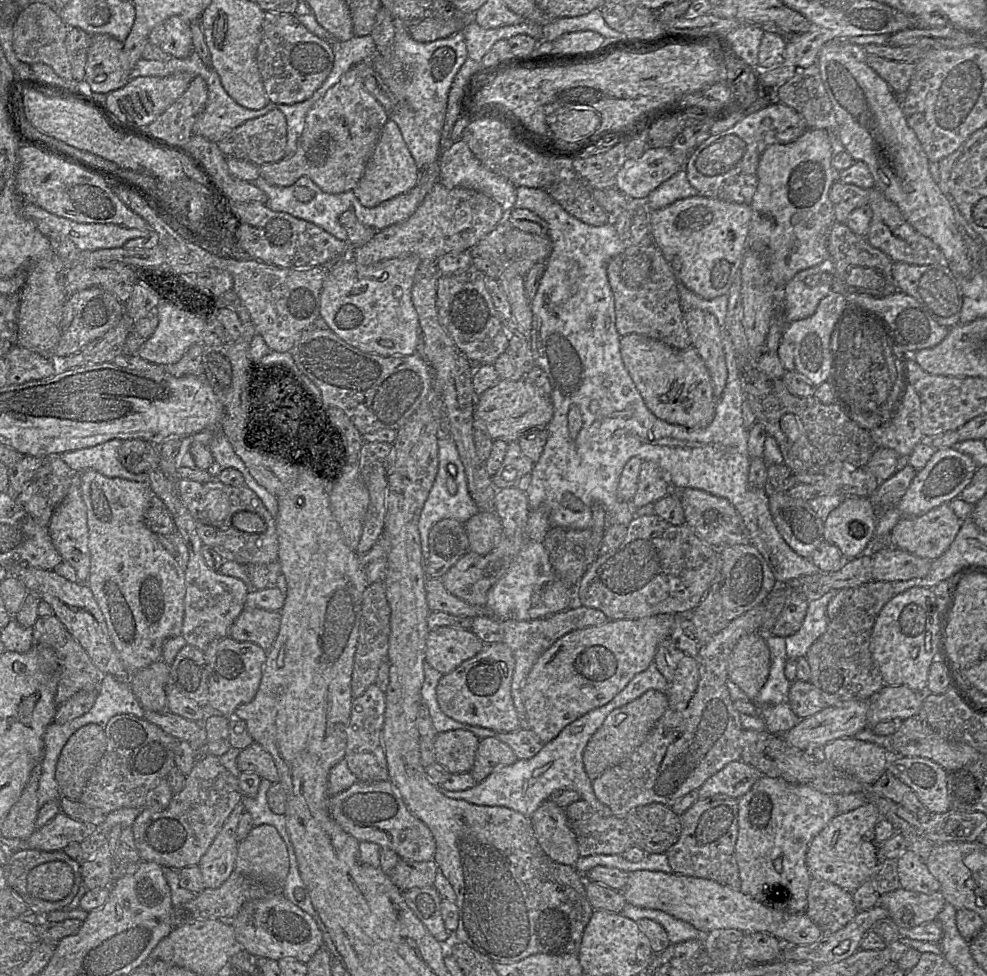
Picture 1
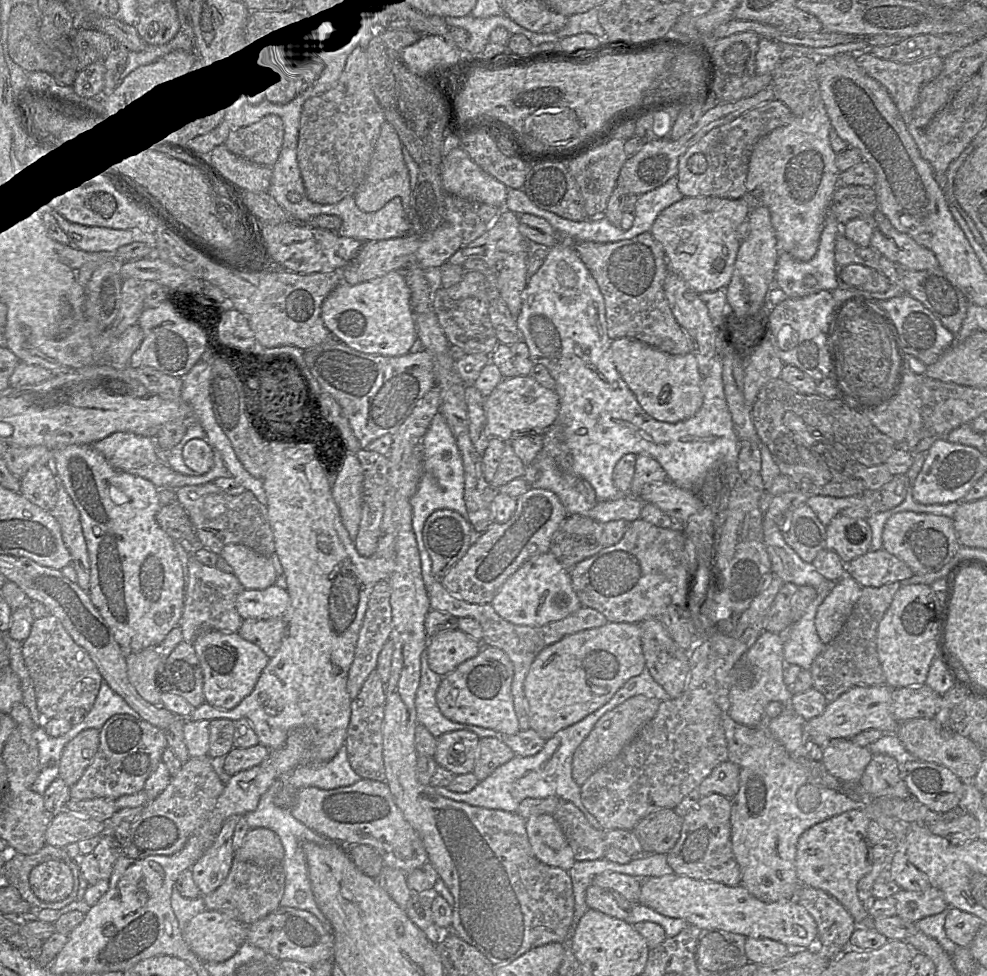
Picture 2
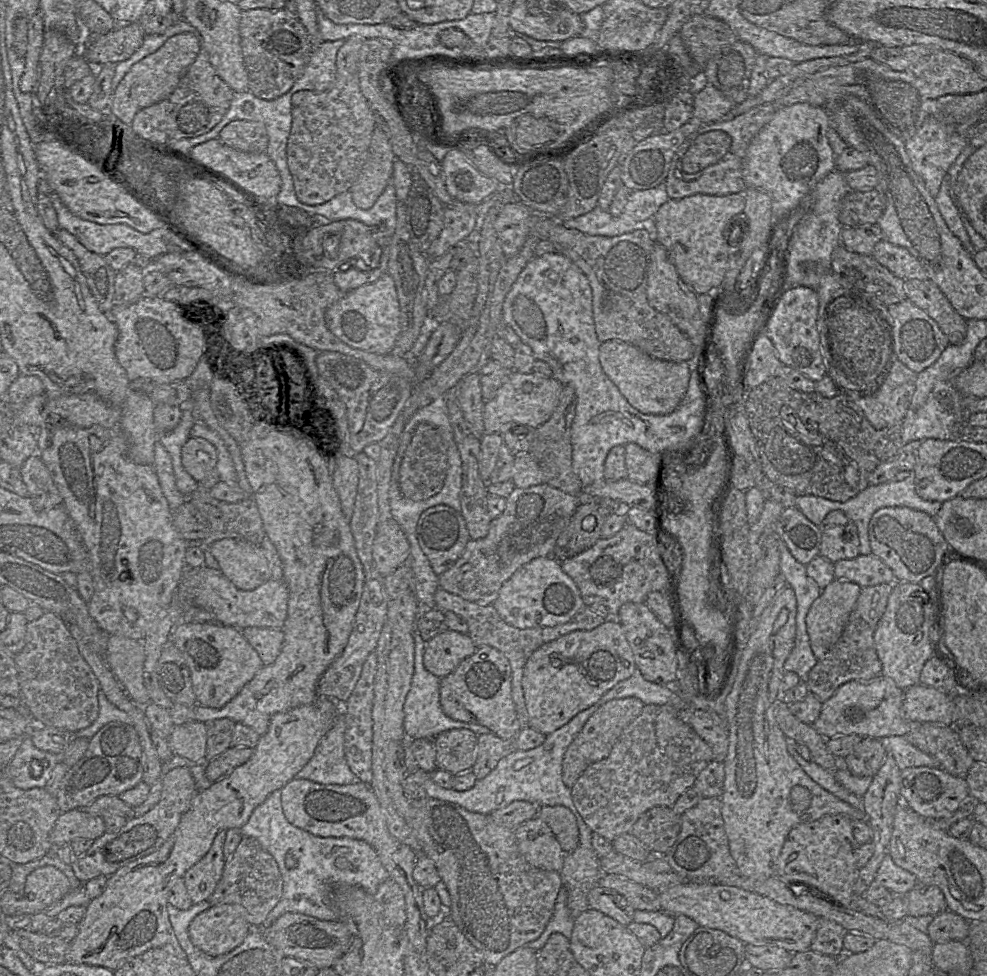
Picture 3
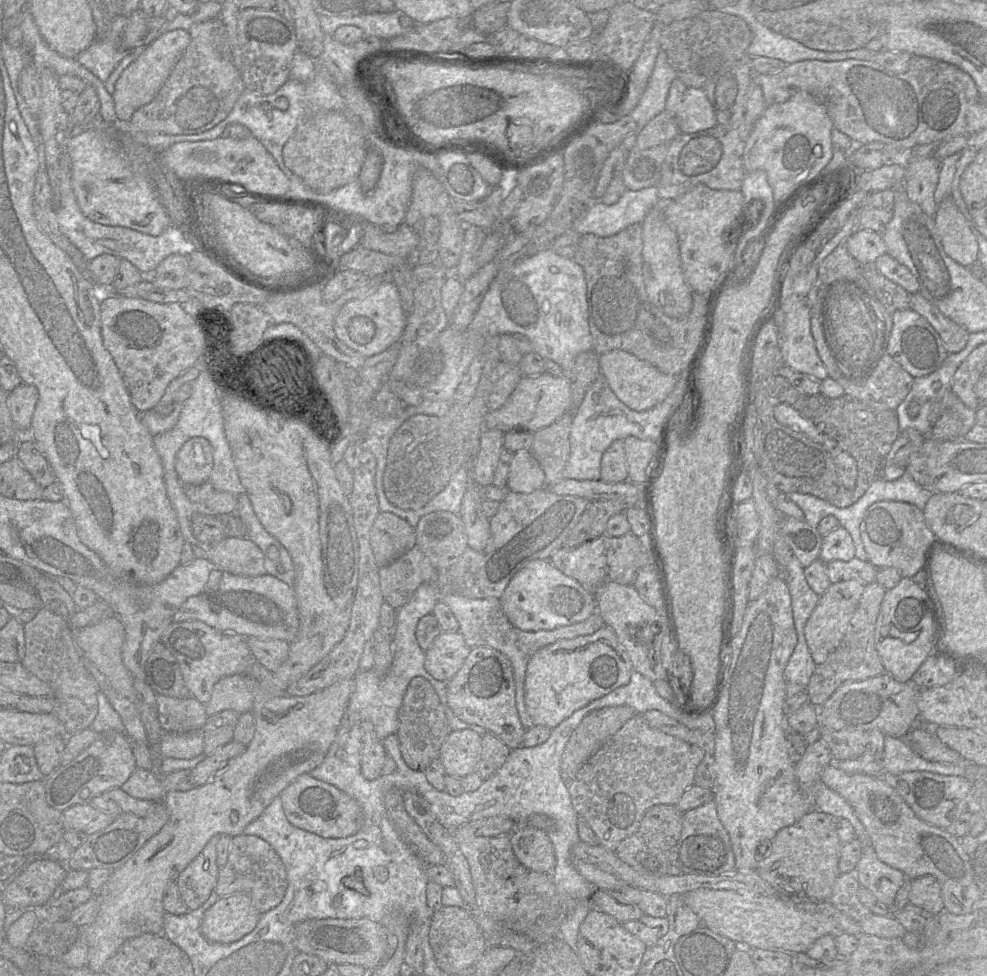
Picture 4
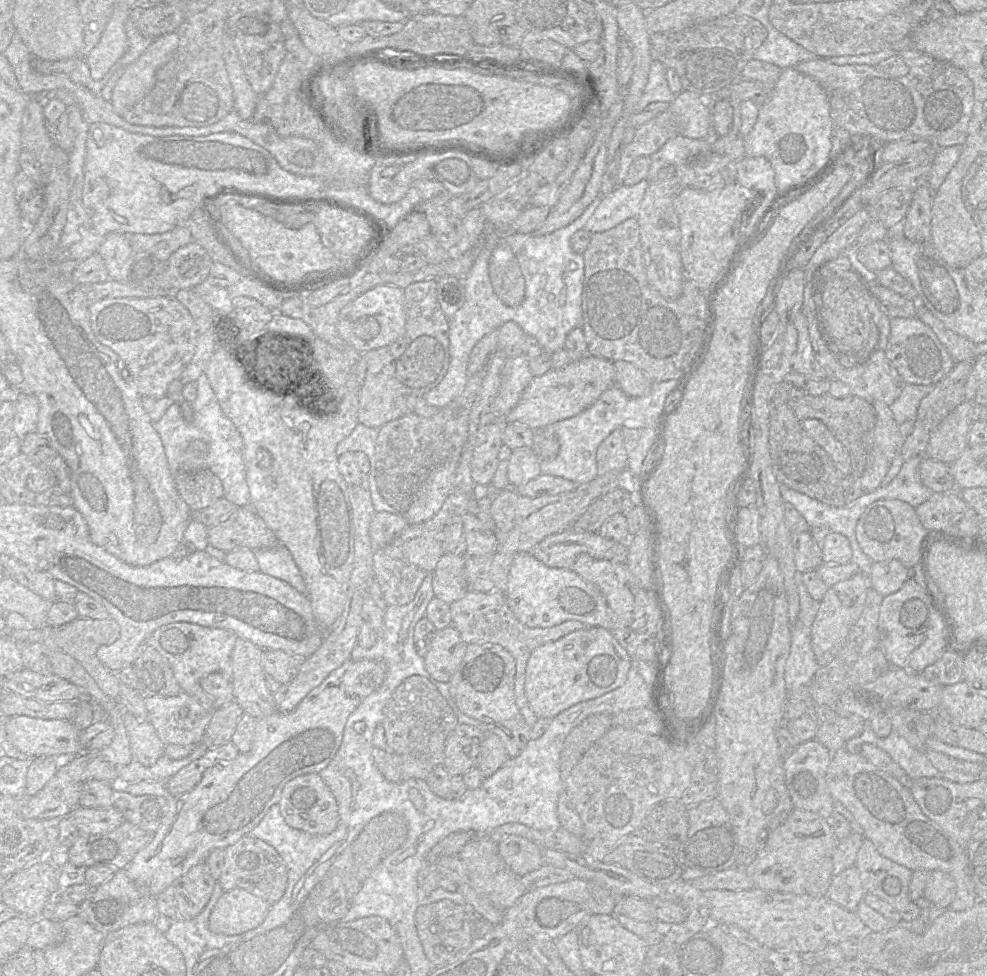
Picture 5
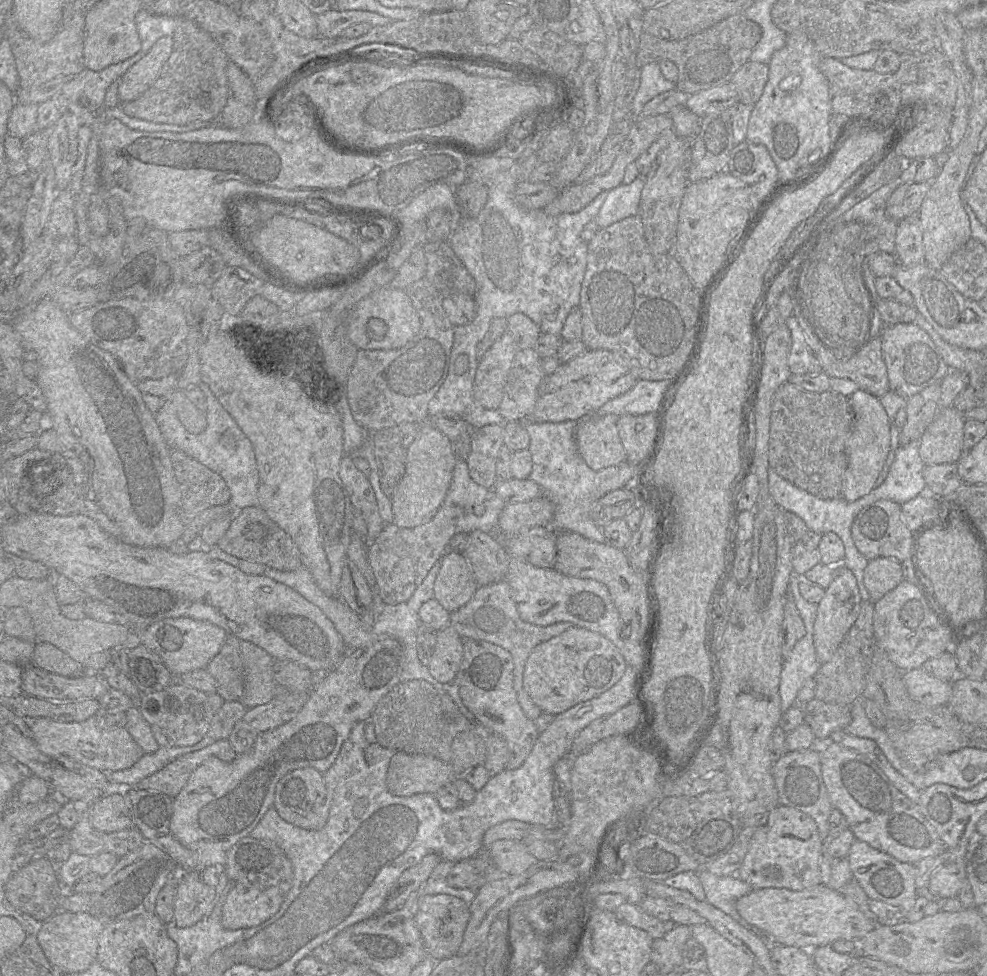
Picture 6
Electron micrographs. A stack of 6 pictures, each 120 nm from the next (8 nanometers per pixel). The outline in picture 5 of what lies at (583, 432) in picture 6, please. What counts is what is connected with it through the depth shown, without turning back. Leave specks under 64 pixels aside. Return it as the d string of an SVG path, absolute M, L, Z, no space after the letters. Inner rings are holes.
M621 428L612 431L599 445L596 460L598 476L627 469L628 456Z

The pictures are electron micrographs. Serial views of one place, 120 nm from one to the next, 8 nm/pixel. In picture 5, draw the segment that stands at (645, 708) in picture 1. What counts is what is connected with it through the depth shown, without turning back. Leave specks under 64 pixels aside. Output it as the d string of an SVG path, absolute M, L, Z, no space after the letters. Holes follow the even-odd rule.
M594 714L585 718L567 735L560 753L560 777L567 779L570 772L591 746L612 727L612 715Z

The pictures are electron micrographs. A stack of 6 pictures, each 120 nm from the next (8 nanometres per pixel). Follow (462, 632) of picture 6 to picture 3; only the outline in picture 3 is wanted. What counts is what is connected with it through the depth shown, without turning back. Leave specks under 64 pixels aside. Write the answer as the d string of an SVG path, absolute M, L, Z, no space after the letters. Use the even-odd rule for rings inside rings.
M438 588L435 592L434 601L435 608L443 612L451 611L460 616L467 623L467 635L477 648L481 646L490 646L502 652L507 658L511 667L512 698L521 729L529 728L529 717L522 689L522 676L524 667L532 653L542 645L557 640L564 635L575 631L590 631L599 627L606 621L602 615L589 608L583 608L570 621L554 627L518 629L507 624L499 616L493 605L480 605L470 602L442 588Z

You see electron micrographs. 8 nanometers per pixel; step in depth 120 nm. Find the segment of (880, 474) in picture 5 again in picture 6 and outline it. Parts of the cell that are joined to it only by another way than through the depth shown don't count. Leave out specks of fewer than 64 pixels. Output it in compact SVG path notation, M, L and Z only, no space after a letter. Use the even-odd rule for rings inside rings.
M859 389L849 397L849 400L855 416L851 434L846 441L849 464L844 475L842 498L848 502L853 502L875 488L875 482L891 449L891 421L880 402L880 398L869 392Z

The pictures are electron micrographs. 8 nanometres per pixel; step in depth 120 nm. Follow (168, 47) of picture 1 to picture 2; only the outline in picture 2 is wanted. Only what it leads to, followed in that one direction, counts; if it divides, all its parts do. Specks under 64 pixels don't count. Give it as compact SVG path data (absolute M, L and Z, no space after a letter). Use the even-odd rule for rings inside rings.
M160 2L139 15L136 29L148 45L169 43L181 30L173 2Z

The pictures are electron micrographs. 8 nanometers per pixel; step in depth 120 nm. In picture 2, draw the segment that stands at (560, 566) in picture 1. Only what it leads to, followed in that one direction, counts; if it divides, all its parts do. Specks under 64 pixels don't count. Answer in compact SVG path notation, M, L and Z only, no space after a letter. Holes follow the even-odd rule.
M567 514L555 532L549 552L568 571L599 552L603 524L580 514Z

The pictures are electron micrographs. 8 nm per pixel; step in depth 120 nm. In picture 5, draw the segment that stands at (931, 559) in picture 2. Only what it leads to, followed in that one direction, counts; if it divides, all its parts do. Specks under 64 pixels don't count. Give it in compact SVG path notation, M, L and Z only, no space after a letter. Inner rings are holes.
M878 500L860 516L855 533L862 551L872 562L896 559L911 569L919 563L920 550L929 532L910 504L901 500Z

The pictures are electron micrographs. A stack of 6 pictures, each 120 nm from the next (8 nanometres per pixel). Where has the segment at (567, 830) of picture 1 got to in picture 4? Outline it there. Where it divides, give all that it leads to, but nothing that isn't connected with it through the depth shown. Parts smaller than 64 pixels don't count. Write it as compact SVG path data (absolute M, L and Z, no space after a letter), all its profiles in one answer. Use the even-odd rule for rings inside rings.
M516 823L509 839L515 857L525 868L551 874L556 865L556 857L546 831Z

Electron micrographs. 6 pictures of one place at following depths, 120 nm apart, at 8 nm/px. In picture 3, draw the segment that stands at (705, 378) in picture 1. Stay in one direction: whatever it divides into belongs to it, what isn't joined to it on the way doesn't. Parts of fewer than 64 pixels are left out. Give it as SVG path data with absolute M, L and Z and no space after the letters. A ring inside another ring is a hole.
M611 340L611 341L602 343L599 348L599 360L600 360L600 364L604 373L616 385L616 387L619 389L621 394L627 399L627 401L639 412L643 414L650 414L650 415L667 415L667 414L674 412L678 408L678 406L680 405L681 401L683 400L685 396L685 393L688 388L690 376L691 376L691 371L692 369L695 370L695 365L692 362L675 363L675 362L655 359L647 355L646 353L642 352L641 350L639 350L637 347L626 342L619 341L619 340Z

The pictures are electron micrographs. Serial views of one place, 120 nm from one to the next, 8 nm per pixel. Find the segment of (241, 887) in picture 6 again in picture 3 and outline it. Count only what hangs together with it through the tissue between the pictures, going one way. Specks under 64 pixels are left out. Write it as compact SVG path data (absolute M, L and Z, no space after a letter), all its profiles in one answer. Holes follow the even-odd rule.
M218 904L195 916L188 934L195 947L220 956L239 946L251 929L240 905Z

